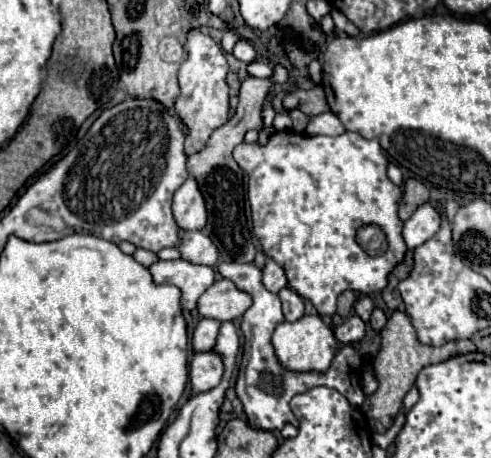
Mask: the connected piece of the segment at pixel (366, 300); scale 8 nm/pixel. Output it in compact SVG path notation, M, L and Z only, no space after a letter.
M362 297L362 299L358 299L356 305L354 305L354 311L356 311L356 315L358 315L362 321L368 321L368 319L370 319L372 309L374 309L374 305L372 305L372 299L370 299L370 297Z

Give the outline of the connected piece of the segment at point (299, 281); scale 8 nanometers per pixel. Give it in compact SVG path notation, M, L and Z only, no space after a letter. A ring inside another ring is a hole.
M278 131L264 147L258 143L240 143L234 151L234 159L249 176L248 201L252 207L253 232L264 255L284 269L288 285L300 297L312 301L320 315L334 315L336 299L346 289L374 293L386 287L388 273L404 261L408 247L400 235L402 225L398 219L402 191L386 175L388 159L378 139L364 139L352 131L336 137L308 137L294 131ZM368 223L382 227L388 237L388 249L380 257L366 255L356 243L356 231Z

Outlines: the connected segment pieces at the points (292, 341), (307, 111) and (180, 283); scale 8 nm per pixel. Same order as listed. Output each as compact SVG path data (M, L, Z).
M304 315L296 323L286 323L286 321L280 323L274 329L272 345L280 365L286 367L288 371L318 371L318 373L324 373L330 367L338 349L332 329L318 315Z
M320 85L308 89L308 91L294 91L294 93L288 93L282 101L284 109L286 111L292 111L292 109L300 109L304 115L308 117L314 117L314 115L320 115L324 111L328 111L328 103L324 99L324 91Z
M184 259L178 261L156 261L148 267L154 283L170 283L182 291L180 305L182 311L192 311L198 303L198 297L214 283L212 267L194 265Z

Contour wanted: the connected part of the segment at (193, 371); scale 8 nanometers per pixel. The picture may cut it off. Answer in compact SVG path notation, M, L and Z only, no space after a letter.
M208 351L204 355L194 355L190 363L190 385L192 385L190 395L194 397L198 393L214 389L220 383L222 373L224 373L222 359L214 351Z

